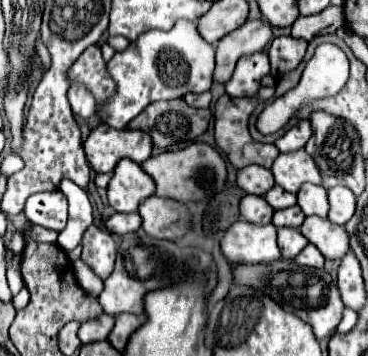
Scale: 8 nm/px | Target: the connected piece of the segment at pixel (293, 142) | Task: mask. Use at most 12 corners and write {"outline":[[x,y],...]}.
{"outline":[[299,120],[275,140],[279,152],[303,148],[311,138],[309,120]]}

